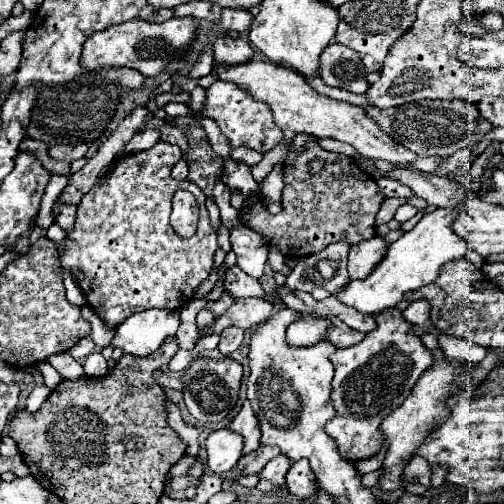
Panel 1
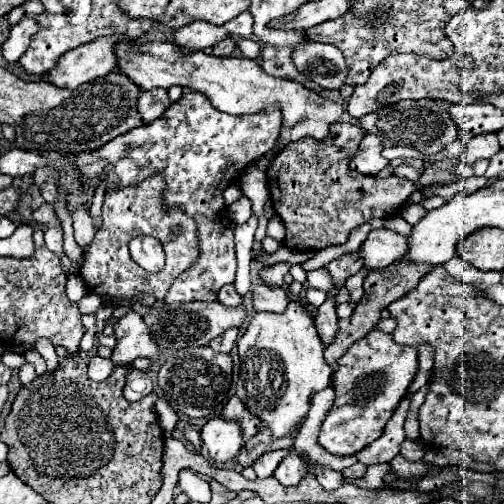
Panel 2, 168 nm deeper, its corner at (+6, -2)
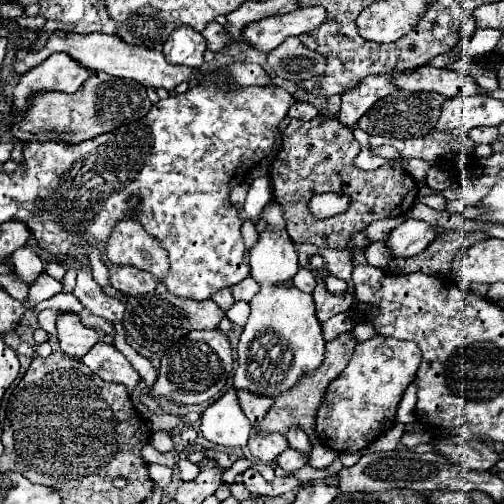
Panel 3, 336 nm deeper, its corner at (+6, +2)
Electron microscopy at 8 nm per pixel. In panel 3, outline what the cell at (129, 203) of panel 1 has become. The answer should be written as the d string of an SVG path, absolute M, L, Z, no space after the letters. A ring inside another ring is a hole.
M126 217L114 227L106 245L106 257L116 263L148 269L156 277L168 275L168 257L164 255L164 249L134 217Z

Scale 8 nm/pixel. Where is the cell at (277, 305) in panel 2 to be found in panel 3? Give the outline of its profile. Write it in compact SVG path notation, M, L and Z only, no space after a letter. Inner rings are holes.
M246 277L244 281L240 281L232 287L232 295L236 301L250 301L256 293L258 293L258 285L250 277Z

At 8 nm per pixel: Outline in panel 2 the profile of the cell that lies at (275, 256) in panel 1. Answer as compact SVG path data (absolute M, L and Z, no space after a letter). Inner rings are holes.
M248 169L242 175L242 189L244 189L246 197L252 201L252 213L258 217L258 223L260 223L254 239L258 243L262 243L262 239L266 237L266 227L268 227L268 217L264 215L264 205L270 199L266 175L258 169Z

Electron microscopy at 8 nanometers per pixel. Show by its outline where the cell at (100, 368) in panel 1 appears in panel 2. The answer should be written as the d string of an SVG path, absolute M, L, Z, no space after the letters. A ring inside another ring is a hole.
M98 355L88 359L88 377L92 381L104 381L112 373L112 369L114 369L114 363L110 359L104 359Z

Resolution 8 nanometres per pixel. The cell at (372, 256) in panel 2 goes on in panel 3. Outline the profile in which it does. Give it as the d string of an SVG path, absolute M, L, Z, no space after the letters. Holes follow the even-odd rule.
M406 219L400 227L396 227L390 233L386 245L392 249L396 257L410 257L422 253L436 239L436 235L438 231L430 223Z

